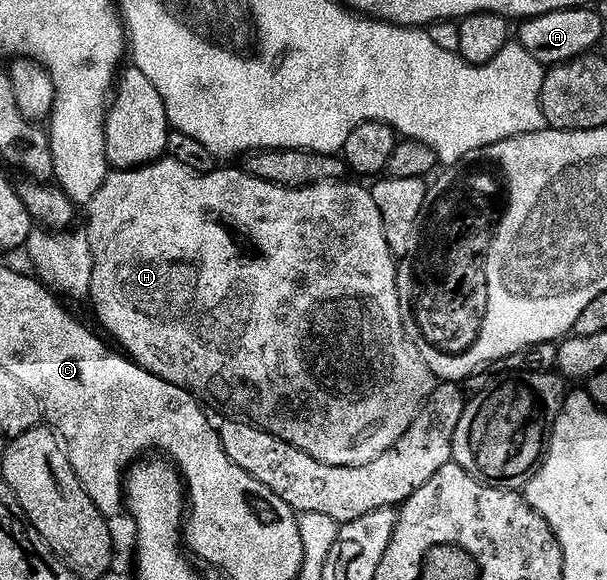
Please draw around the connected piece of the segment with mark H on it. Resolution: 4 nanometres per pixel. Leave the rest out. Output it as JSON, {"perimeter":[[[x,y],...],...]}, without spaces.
{"perimeter":[[[163,157],[158,162],[148,167],[138,167],[135,171],[114,171],[107,174],[100,193],[96,193],[94,200],[89,203],[88,211],[90,211],[88,238],[92,249],[92,261],[94,262],[92,265],[92,289],[90,290],[88,303],[89,306],[94,306],[94,315],[98,318],[99,325],[107,331],[105,334],[135,363],[139,363],[144,370],[151,371],[156,377],[163,379],[165,383],[170,383],[173,387],[177,387],[179,391],[187,396],[193,397],[203,404],[206,402],[210,407],[226,407],[230,403],[229,414],[231,416],[258,427],[261,431],[266,431],[270,435],[274,435],[280,441],[284,441],[288,445],[308,453],[308,457],[312,457],[324,465],[363,467],[372,461],[376,461],[376,457],[380,457],[385,451],[392,449],[392,445],[396,445],[396,441],[400,441],[400,437],[404,437],[404,433],[414,424],[414,418],[417,417],[418,412],[426,406],[430,396],[434,394],[436,390],[436,375],[432,370],[431,364],[427,363],[425,354],[418,351],[416,345],[412,345],[410,340],[410,333],[400,309],[398,263],[388,249],[388,241],[384,233],[384,221],[380,217],[380,209],[376,205],[373,194],[367,188],[365,191],[362,187],[353,187],[350,181],[331,181],[329,183],[318,183],[314,187],[302,187],[299,191],[292,191],[288,187],[277,187],[263,179],[256,179],[242,169],[239,169],[239,171],[219,169],[213,171],[211,175],[197,175],[188,169],[184,169],[182,165],[176,165],[176,161]]]}

